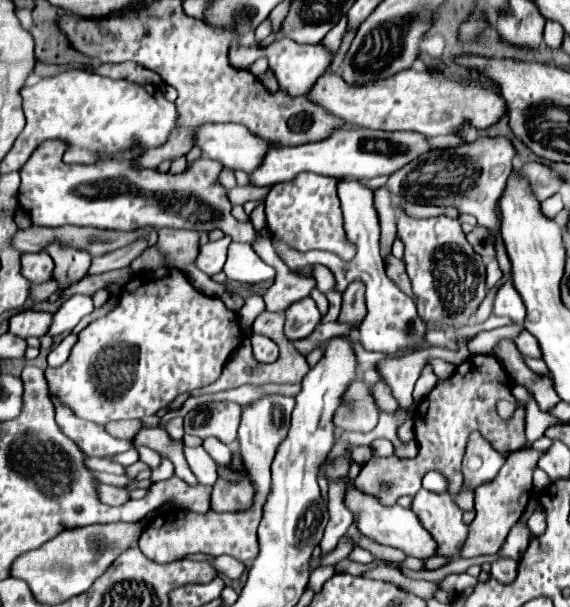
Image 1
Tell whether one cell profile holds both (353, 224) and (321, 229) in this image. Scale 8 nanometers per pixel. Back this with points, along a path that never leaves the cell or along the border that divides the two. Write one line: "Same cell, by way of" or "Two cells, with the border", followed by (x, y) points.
Two cells, with the border (356, 252), (356, 246), (351, 241), (348, 241), (348, 238), (346, 237), (346, 232), (344, 231), (344, 220), (341, 210), (341, 203), (339, 199)

